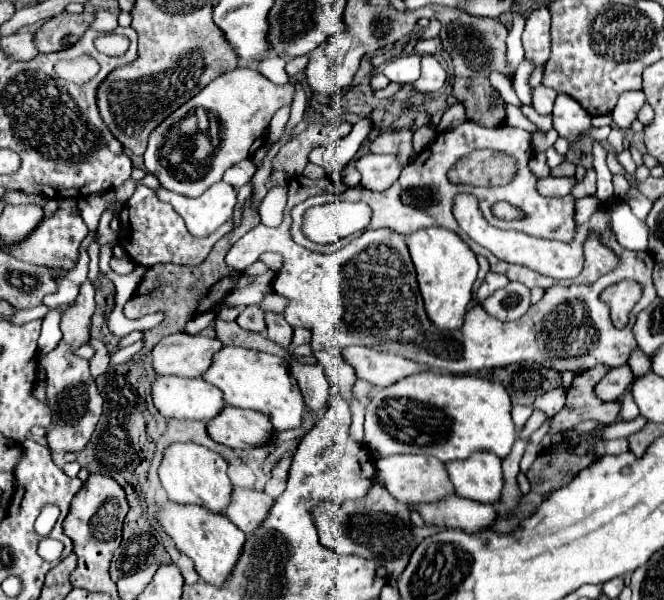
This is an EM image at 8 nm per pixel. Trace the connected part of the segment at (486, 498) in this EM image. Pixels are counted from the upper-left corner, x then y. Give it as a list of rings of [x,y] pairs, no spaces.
[[[476,452],[466,460],[446,462],[446,468],[458,496],[482,504],[494,504],[500,500],[504,476],[496,454]]]

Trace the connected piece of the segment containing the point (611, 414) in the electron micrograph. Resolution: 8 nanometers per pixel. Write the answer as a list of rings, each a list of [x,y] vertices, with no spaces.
[[[600,364],[574,378],[574,382],[572,382],[574,386],[568,390],[568,400],[564,404],[564,408],[568,412],[560,410],[552,418],[552,434],[566,432],[568,428],[576,426],[582,420],[602,422],[604,426],[616,422],[616,418],[620,414],[620,402],[598,400],[598,396],[594,392],[596,384],[606,376],[606,372],[608,372],[608,368]]]

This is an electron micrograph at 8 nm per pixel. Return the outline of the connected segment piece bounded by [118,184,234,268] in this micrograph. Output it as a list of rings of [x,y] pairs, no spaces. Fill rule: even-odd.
[[[144,184],[136,186],[134,196],[124,204],[122,212],[118,214],[120,218],[120,232],[118,232],[118,244],[126,250],[126,254],[144,268],[150,268],[154,264],[180,264],[180,266],[196,266],[204,262],[208,252],[212,250],[214,242],[226,236],[232,228],[234,222],[228,220],[224,226],[220,226],[214,234],[208,234],[208,238],[194,238],[188,234],[188,228],[182,220],[182,216],[168,204],[156,198],[156,192]]]

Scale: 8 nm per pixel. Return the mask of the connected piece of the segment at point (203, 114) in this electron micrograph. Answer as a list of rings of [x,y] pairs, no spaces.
[[[236,68],[214,78],[200,94],[170,114],[148,140],[144,154],[146,170],[162,182],[164,188],[182,196],[200,196],[212,184],[220,182],[224,172],[264,146],[266,130],[278,108],[290,106],[294,84],[272,84],[258,70]]]

